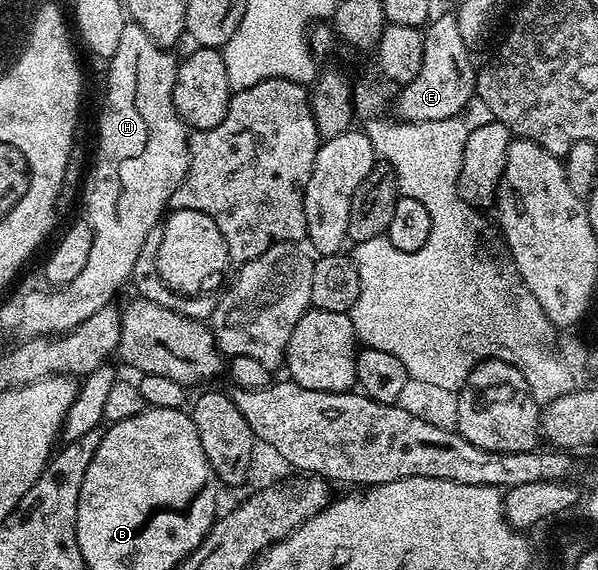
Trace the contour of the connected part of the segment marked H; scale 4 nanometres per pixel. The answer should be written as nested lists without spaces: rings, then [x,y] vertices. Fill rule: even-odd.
[[[129,22],[119,38],[119,50],[108,57],[109,81],[105,84],[105,105],[101,108],[101,121],[97,124],[97,157],[93,160],[93,169],[85,184],[84,215],[94,234],[91,254],[88,255],[87,266],[71,281],[49,290],[53,292],[26,294],[21,304],[21,324],[29,331],[26,333],[30,337],[56,338],[91,318],[91,314],[114,303],[113,295],[124,284],[126,287],[130,283],[135,258],[139,258],[139,250],[143,250],[147,234],[162,223],[171,194],[175,194],[175,190],[185,181],[185,175],[189,172],[189,136],[173,105],[175,74],[179,63],[178,57],[173,57],[173,54],[154,42],[139,25]]]

